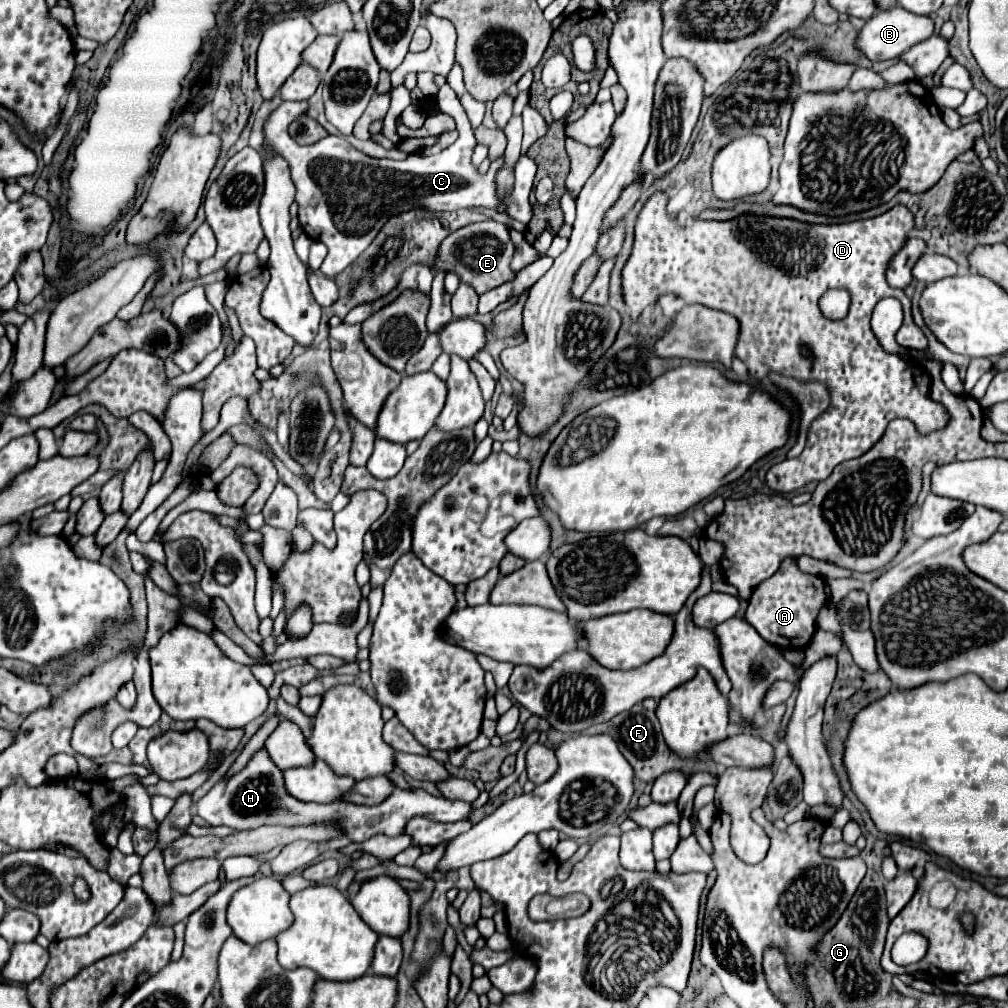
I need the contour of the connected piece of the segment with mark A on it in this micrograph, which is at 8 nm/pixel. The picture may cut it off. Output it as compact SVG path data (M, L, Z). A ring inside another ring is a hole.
M785 558L779 570L755 588L745 612L745 620L761 634L765 642L781 650L803 650L815 634L817 614L827 602L829 596L825 592L823 578L801 572L795 558Z

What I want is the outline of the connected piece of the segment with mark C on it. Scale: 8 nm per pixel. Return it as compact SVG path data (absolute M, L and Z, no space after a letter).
M449 84L441 86L437 102L441 106L441 110L445 114L449 114L459 130L459 138L445 148L441 154L435 156L421 156L421 154L409 154L405 160L377 160L371 156L365 156L363 152L355 150L345 138L341 136L327 136L319 142L315 142L313 146L299 146L295 144L295 140L289 135L289 124L296 120L300 115L306 113L309 109L307 101L284 101L265 122L263 126L263 138L265 144L271 144L271 148L275 148L275 152L279 152L283 158L289 160L289 168L291 168L291 178L293 184L297 188L297 196L295 202L299 204L299 222L303 226L303 230L307 232L309 238L323 242L329 248L327 258L321 264L321 272L325 276L335 276L339 272L343 272L377 236L379 228L395 214L407 210L407 208L415 208L415 206L425 206L431 210L459 210L459 208L489 208L495 210L499 214L509 214L511 218L523 222L525 226L529 224L531 216L533 216L533 208L529 204L529 192L533 186L533 178L535 178L535 162L527 156L519 156L517 164L513 166L513 174L515 174L515 186L513 190L505 196L505 200L499 200L497 194L497 172L503 166L503 158L497 158L491 162L487 174L479 174L479 170L471 164L471 154L473 154L473 146L475 136L473 136L473 128L469 124L469 118L457 98L457 94L453 92L453 88Z

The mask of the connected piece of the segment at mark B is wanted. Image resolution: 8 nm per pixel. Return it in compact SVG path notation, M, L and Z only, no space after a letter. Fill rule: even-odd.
M895 6L891 12L875 12L865 26L859 30L855 46L871 60L871 62L879 62L879 60L889 60L889 58L899 58L907 48L927 40L933 34L933 20L927 16L919 16L919 14L911 14L899 6Z

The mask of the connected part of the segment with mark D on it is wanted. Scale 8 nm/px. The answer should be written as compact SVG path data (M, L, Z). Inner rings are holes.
M655 192L645 208L641 210L639 218L637 218L637 224L635 224L635 244L633 244L633 250L631 250L631 256L623 268L623 294L625 294L625 304L627 304L627 312L631 314L631 318L635 320L649 304L657 302L659 296L667 294L667 292L673 292L681 298L685 298L687 304L703 304L703 306L709 306L709 308L715 308L715 310L723 310L727 314L733 314L737 320L741 320L741 334L739 334L739 342L737 342L737 348L735 348L735 354L737 358L741 358L747 368L749 368L749 374L757 380L761 380L763 376L767 376L769 372L779 372L779 374L785 374L785 376L799 376L799 380L827 380L827 384L831 384L831 406L811 424L809 428L809 436L807 436L807 446L805 450L801 452L799 458L795 460L783 460L781 464L775 464L769 472L767 472L767 486L775 492L781 492L781 494L789 494L789 492L797 492L801 490L807 482L811 480L825 480L831 476L833 468L845 460L851 460L851 458L859 458L863 456L867 450L873 448L873 444L883 436L885 428L887 428L887 422L895 420L895 418L907 418L911 422L915 422L915 426L921 430L921 432L931 432L933 428L943 428L943 424L947 424L947 412L943 412L941 404L933 402L931 396L929 396L929 386L931 386L931 380L927 376L925 370L921 368L915 368L915 366L909 366L907 362L903 362L899 356L893 356L893 354L887 354L879 344L877 344L877 338L873 336L873 330L869 326L869 320L871 320L871 312L875 308L875 304L887 296L893 296L897 298L903 306L905 306L905 322L903 326L899 328L897 332L897 342L905 348L911 348L911 350L925 350L927 346L927 338L925 334L915 326L913 318L911 318L911 302L909 298L903 294L903 290L899 288L891 288L885 280L885 268L889 264L889 260L895 256L895 252L899 248L903 248L905 240L907 240L907 232L913 228L913 216L911 212L907 212L907 208L903 206L895 206L893 210L889 210L887 214L883 216L877 216L877 218L871 218L871 220L859 220L859 222L847 222L847 224L831 224L831 226L805 226L801 222L793 222L793 220L783 220L783 218L757 218L757 216L739 216L735 220L729 220L729 222L705 222L705 220L693 220L693 226L691 228L677 228L677 222L671 220L671 216L667 214L667 196L663 192ZM829 288L847 288L851 292L851 308L849 308L849 314L847 318L843 320L827 320L821 310L819 310L819 298L825 290ZM805 344L811 344L813 346L813 358L815 360L801 360L801 346Z

